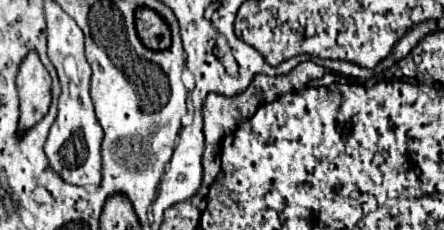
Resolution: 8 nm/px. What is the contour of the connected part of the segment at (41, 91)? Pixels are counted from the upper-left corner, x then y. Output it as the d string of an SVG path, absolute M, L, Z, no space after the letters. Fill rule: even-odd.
M33 52L21 62L17 74L17 92L21 102L21 118L17 134L23 136L33 128L49 110L51 104L51 78L45 68L33 68Z

